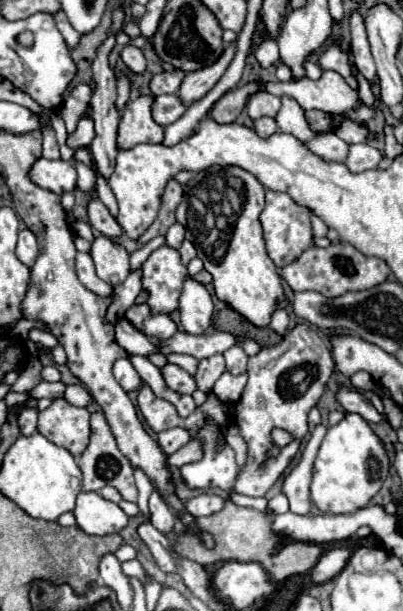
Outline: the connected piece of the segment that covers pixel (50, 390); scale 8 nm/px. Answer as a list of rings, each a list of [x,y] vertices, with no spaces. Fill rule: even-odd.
[[[41,380],[31,390],[31,396],[35,396],[35,398],[49,398],[49,400],[63,398],[63,394],[65,394],[65,384],[63,382],[45,382],[45,380]]]

